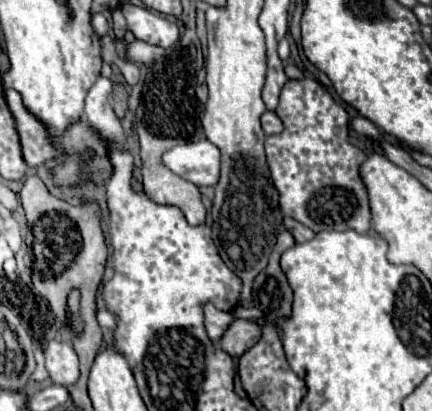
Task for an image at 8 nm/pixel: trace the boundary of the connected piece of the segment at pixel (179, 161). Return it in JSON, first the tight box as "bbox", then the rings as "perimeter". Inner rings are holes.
{"bbox":[163,139,219,187],"perimeter":[[[207,139],[185,141],[165,151],[163,163],[197,187],[213,187],[219,179],[219,149]]]}

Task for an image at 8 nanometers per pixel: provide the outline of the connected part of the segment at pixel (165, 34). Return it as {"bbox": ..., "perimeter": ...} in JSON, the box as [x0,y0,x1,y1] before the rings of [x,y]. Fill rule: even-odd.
{"bbox":[121,5,179,49],"perimeter":[[[121,5],[121,11],[127,19],[127,29],[141,41],[147,41],[151,45],[159,45],[169,49],[179,41],[179,29],[175,23],[167,21],[161,15],[155,15],[143,7],[135,5]]]}

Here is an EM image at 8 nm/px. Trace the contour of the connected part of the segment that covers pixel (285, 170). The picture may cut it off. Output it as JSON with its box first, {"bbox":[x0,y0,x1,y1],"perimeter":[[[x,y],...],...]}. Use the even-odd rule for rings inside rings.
{"bbox":[265,77,371,233],"perimeter":[[[305,77],[299,81],[287,81],[281,91],[277,117],[283,121],[283,131],[265,139],[265,153],[271,181],[279,191],[279,209],[315,233],[349,229],[357,233],[367,233],[371,213],[367,203],[367,191],[359,177],[359,165],[365,161],[365,153],[349,143],[347,111],[329,95],[325,87],[321,87],[319,81]]]}

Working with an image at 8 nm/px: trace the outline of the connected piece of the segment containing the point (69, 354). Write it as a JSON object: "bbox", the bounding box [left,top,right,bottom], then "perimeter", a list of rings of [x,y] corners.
{"bbox":[43,341,79,385],"perimeter":[[[49,341],[43,349],[45,367],[57,385],[73,385],[79,379],[79,359],[65,341]]]}

